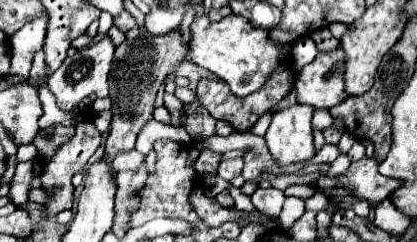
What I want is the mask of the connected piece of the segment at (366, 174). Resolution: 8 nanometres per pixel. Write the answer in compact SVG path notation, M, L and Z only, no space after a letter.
M366 156L358 162L352 162L344 176L340 178L324 176L318 180L318 184L324 188L346 188L352 192L352 196L356 196L358 200L366 200L374 208L396 188L400 188L398 180L382 176L378 172L378 162Z

